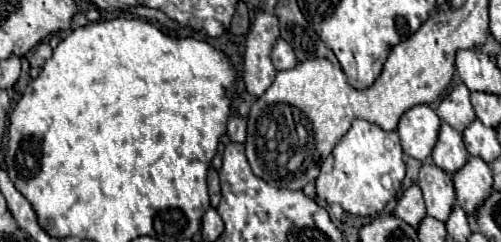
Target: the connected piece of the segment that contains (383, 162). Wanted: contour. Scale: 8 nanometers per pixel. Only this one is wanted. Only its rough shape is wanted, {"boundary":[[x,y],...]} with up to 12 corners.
{"boundary":[[356,119],[316,193],[376,217],[406,174],[398,133]]}

